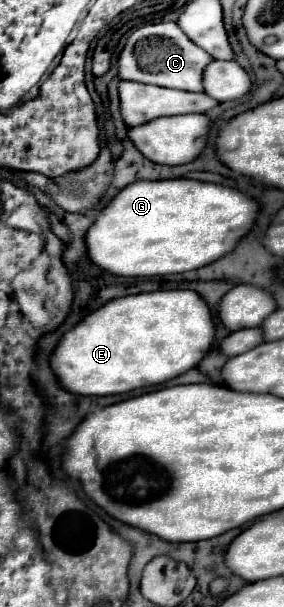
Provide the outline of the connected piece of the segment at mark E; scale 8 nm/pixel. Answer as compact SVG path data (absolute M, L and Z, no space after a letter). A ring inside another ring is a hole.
M167 290L107 302L67 332L51 368L73 394L109 396L169 382L195 368L213 348L215 324L207 302L193 290Z

